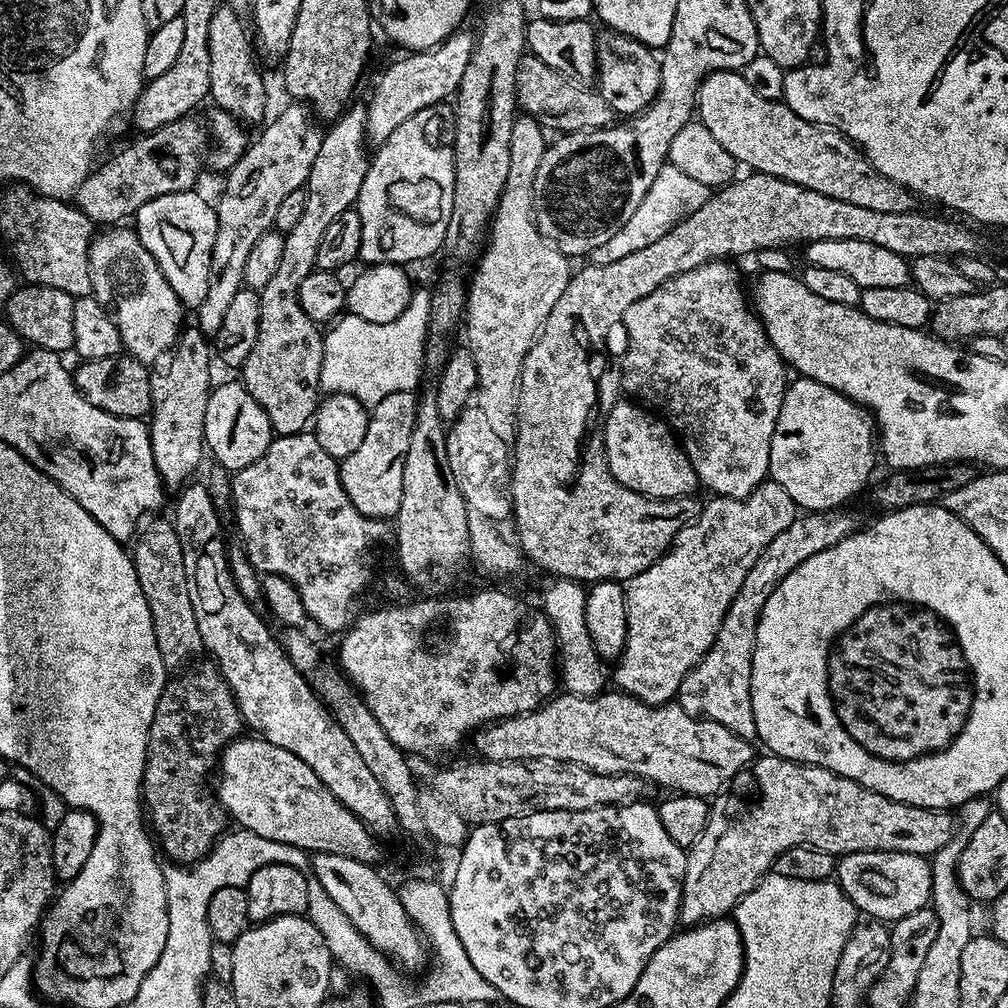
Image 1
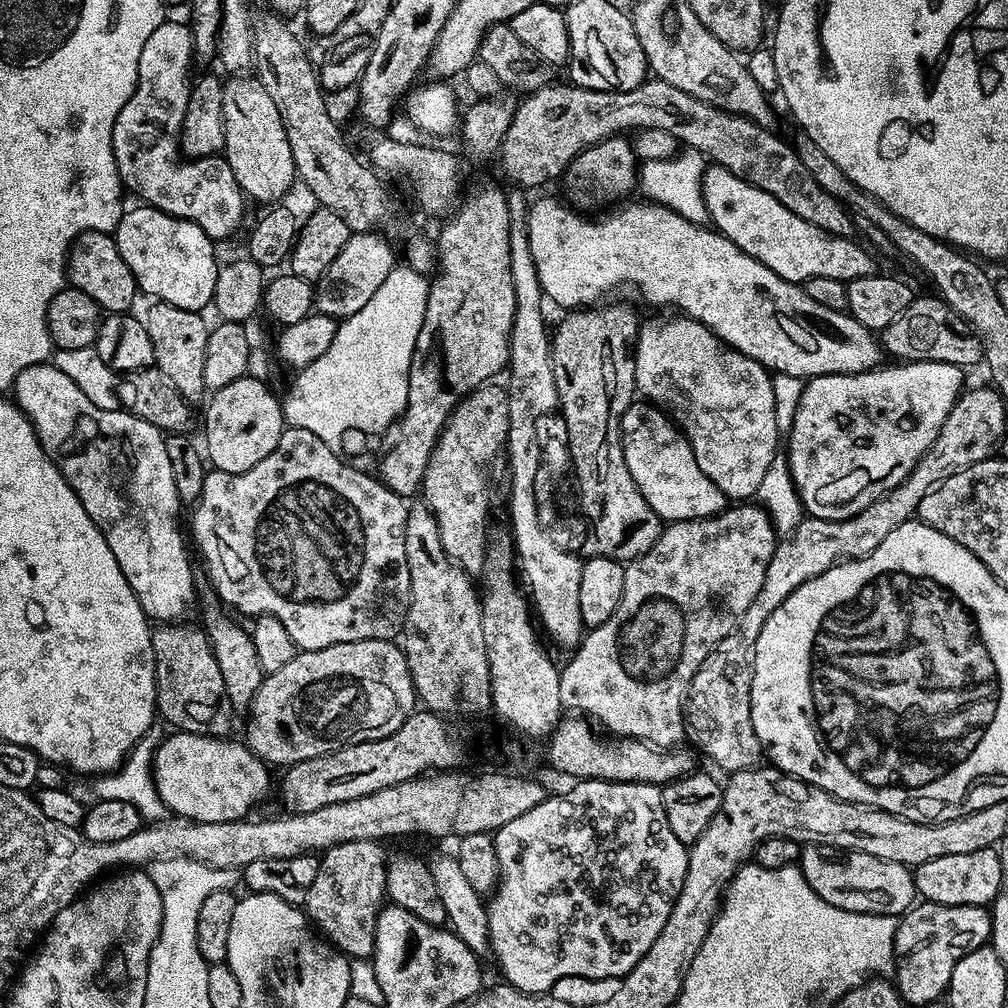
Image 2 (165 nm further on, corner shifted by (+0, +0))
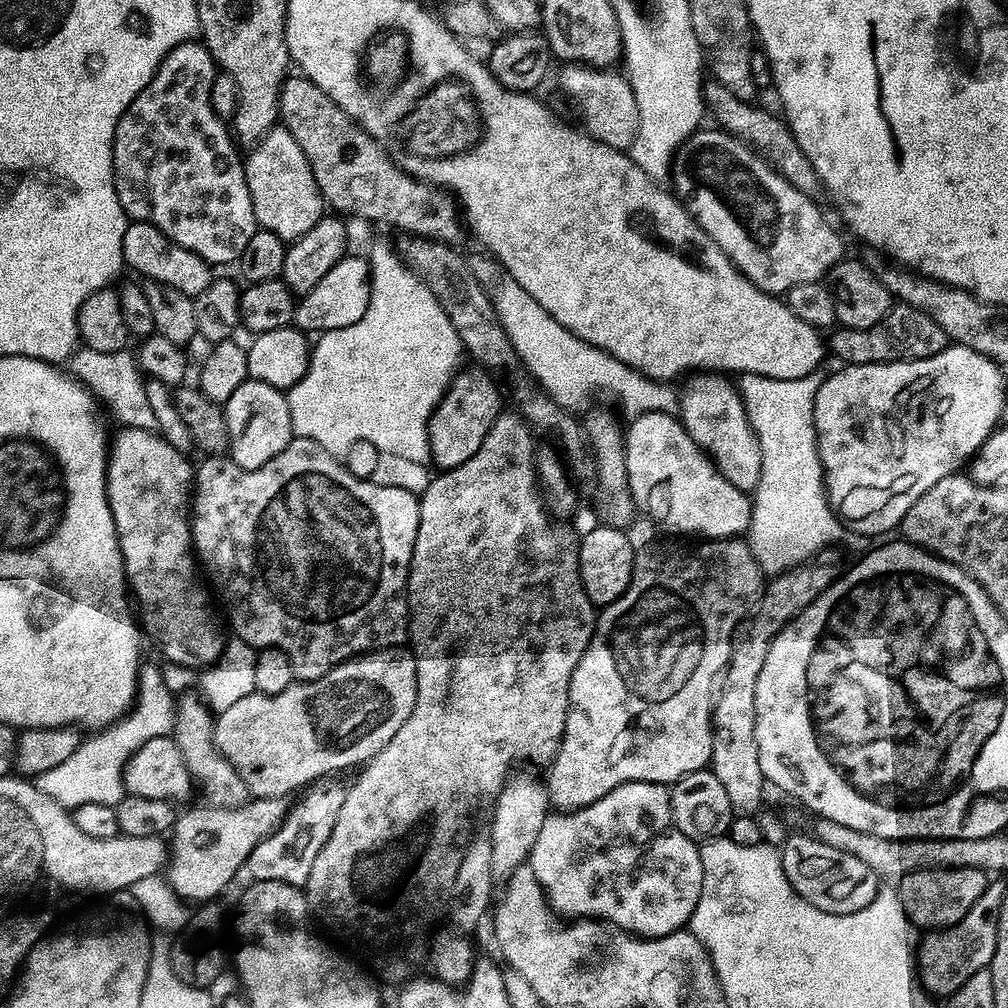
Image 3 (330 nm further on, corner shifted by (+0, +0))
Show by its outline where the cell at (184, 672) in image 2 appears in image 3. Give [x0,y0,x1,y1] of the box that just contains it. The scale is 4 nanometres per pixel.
[171,690,250,808]

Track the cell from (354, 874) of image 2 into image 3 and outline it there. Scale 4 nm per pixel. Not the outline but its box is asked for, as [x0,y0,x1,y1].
[302,411,598,982]

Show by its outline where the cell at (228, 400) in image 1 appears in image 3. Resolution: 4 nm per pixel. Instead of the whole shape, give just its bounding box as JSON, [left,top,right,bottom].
[222,380,294,470]

